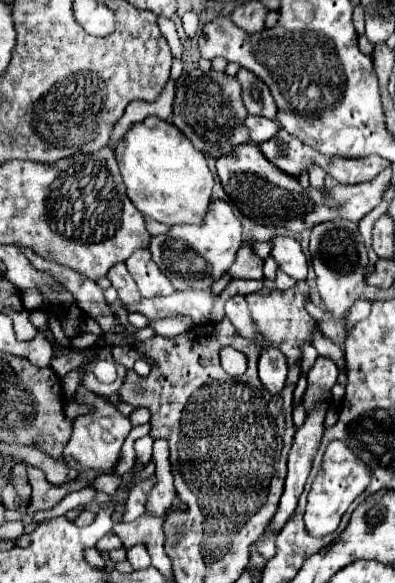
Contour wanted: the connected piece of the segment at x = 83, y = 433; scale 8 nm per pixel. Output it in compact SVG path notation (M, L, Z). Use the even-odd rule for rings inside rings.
M79 386L75 400L81 404L91 404L91 406L95 406L95 410L91 414L85 414L85 416L79 416L73 420L73 434L63 452L67 464L79 472L91 468L97 474L115 474L115 466L121 458L121 446L133 428L131 420L125 418L115 406L107 404L103 396L87 392L83 386Z

